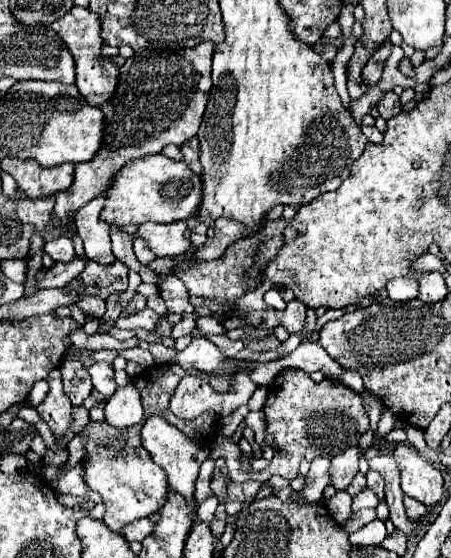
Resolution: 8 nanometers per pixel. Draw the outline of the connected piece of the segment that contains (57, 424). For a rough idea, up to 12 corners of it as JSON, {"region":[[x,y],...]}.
{"region":[[57,368],[37,412],[55,436],[73,426],[73,404]]}

